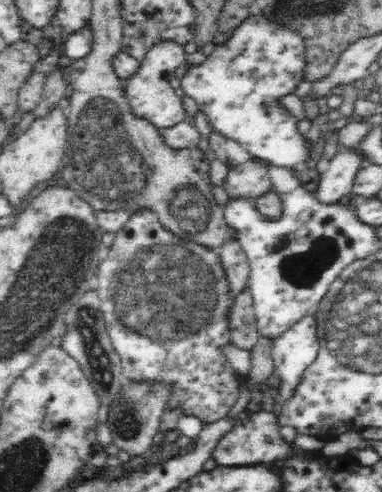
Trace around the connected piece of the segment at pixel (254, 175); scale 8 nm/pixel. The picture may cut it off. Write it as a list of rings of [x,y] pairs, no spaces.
[[[251,156],[249,160],[231,168],[227,174],[227,184],[223,189],[229,198],[249,198],[262,196],[272,190],[273,183],[269,177],[272,164],[259,157]]]

